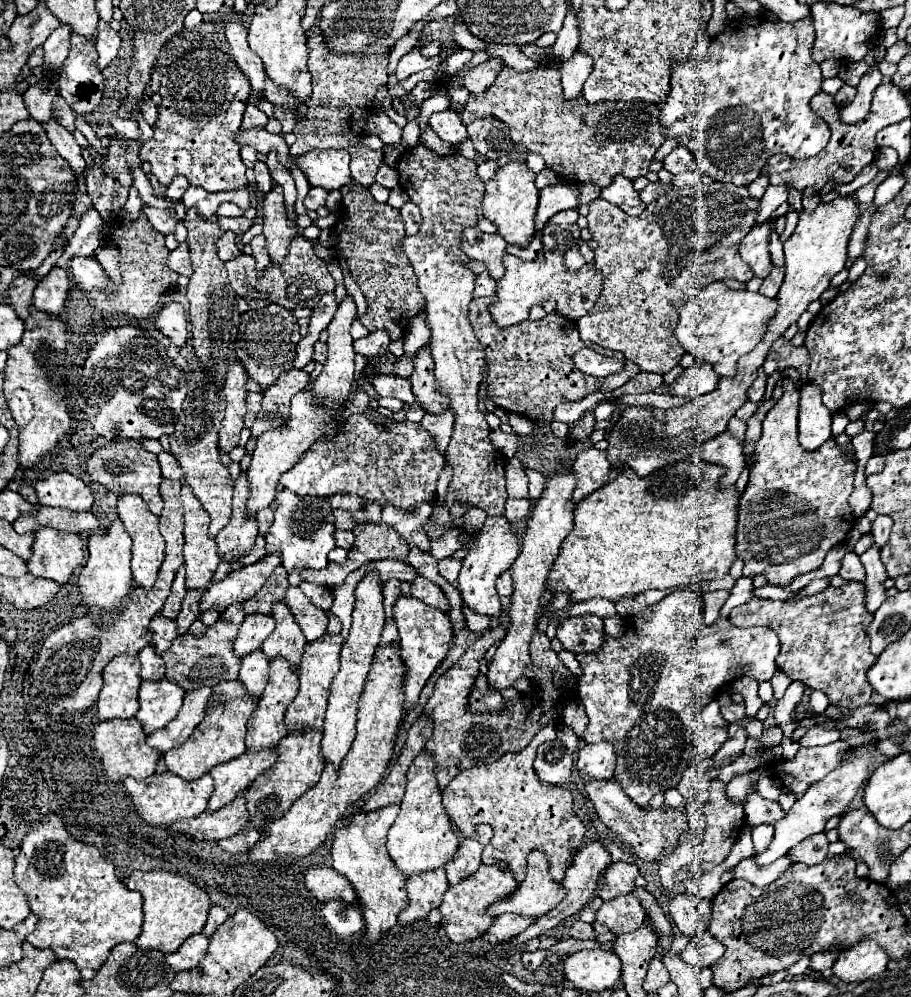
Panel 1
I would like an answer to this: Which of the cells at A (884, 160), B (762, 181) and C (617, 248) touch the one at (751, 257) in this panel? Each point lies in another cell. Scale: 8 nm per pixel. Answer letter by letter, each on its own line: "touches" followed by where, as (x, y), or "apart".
A: apart
B: apart
C: touches (740, 254)

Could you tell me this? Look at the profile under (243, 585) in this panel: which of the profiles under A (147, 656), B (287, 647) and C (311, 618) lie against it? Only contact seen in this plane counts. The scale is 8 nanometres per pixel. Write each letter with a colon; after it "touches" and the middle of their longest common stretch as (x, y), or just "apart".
A: apart
B: apart
C: apart

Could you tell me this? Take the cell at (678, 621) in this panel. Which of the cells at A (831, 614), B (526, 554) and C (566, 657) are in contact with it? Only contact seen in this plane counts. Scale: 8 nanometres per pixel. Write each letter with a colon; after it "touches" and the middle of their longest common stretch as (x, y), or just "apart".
A: touches (761, 626)
B: apart
C: touches (580, 666)

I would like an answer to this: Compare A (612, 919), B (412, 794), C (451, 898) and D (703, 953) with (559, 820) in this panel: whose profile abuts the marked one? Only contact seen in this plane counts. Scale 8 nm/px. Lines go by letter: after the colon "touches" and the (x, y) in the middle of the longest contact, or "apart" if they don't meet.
A: apart
B: touches (448, 816)
C: touches (507, 866)
D: apart

